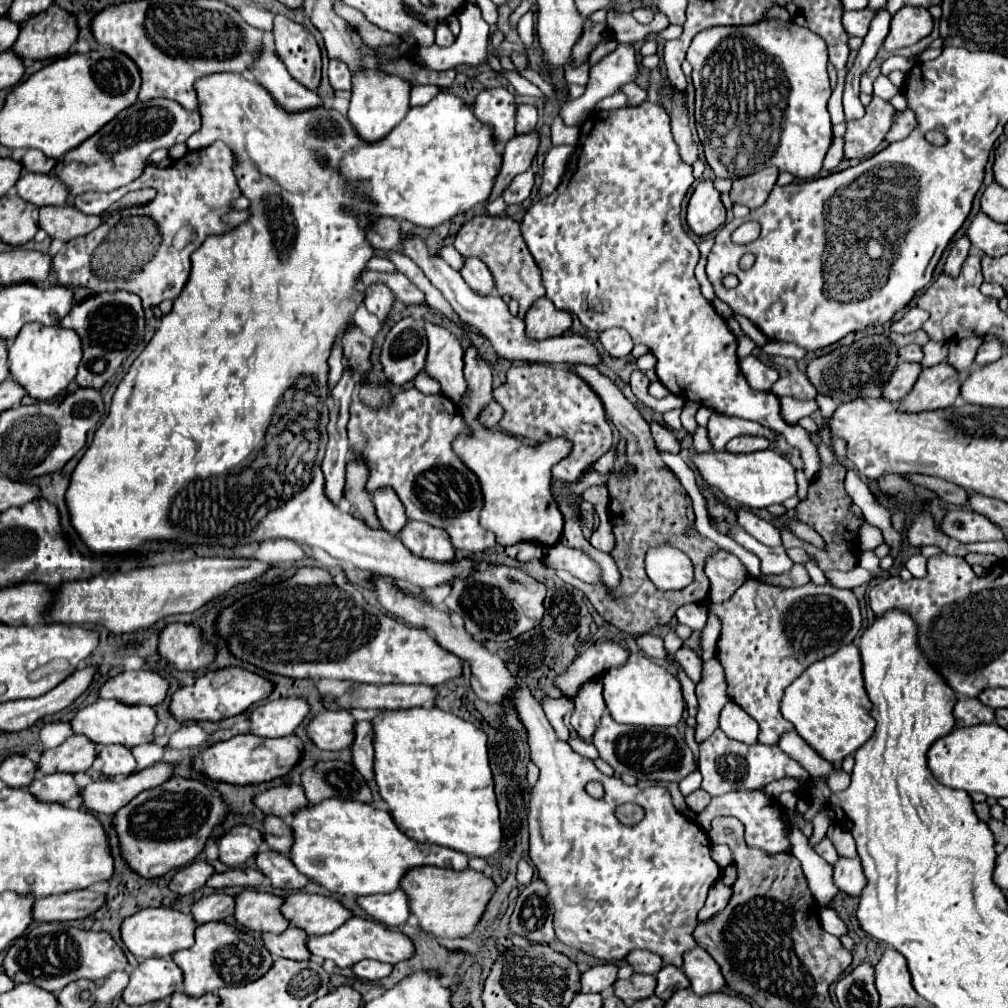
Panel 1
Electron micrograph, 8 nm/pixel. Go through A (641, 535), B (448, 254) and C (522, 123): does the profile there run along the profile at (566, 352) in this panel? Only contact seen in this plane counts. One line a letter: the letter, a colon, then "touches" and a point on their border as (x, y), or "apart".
A: touches (584, 364)
B: touches (447, 262)
C: apart

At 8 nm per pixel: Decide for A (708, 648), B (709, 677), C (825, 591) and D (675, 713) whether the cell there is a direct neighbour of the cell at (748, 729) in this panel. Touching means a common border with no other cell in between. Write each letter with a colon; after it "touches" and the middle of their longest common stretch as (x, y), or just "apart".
A: apart
B: touches (720, 713)
C: touches (749, 715)
D: apart

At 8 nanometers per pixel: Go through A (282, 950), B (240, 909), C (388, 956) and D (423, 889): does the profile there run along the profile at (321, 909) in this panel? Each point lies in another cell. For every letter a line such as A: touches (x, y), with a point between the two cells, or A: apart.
A: touches (301, 929)
B: touches (283, 914)
C: touches (331, 930)
D: apart

